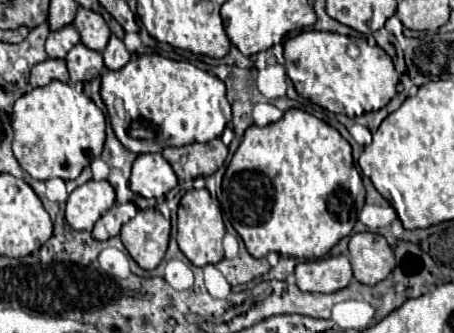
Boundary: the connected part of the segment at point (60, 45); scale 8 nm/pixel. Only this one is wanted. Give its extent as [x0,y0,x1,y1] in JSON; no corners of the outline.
[45,25,81,59]

